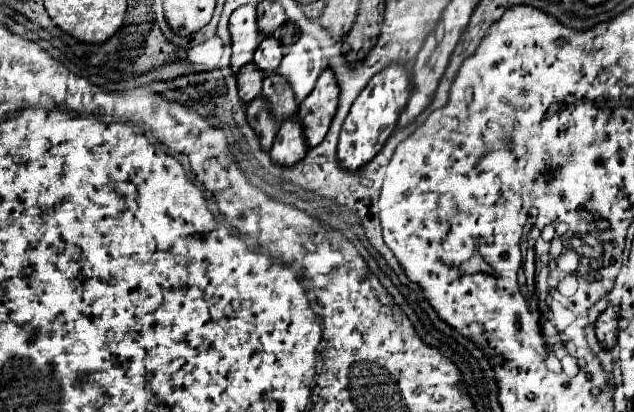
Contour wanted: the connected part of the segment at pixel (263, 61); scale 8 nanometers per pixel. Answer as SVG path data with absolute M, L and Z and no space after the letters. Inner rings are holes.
M265 36L263 42L259 44L257 52L255 52L255 64L263 70L263 72L275 72L279 62L283 58L283 44L275 38L275 36Z

